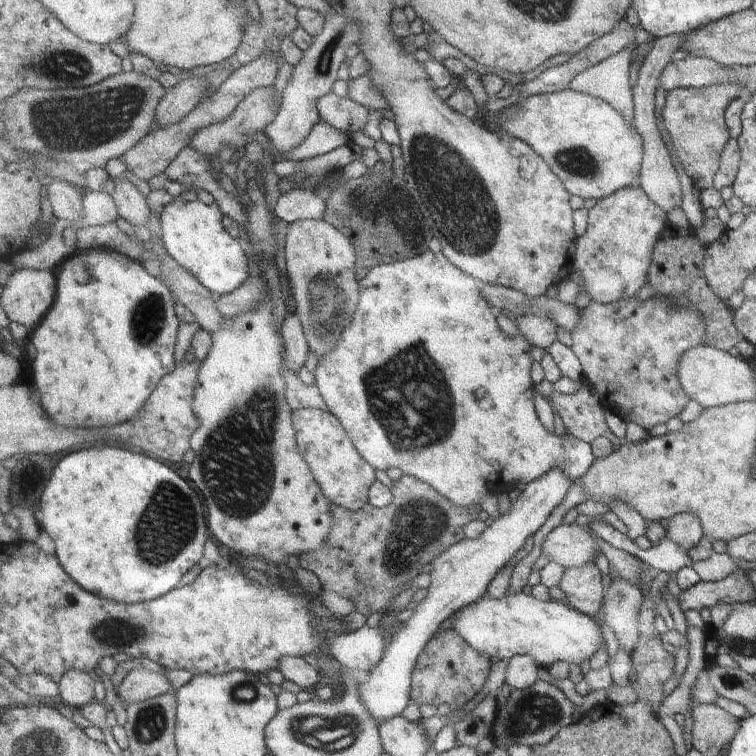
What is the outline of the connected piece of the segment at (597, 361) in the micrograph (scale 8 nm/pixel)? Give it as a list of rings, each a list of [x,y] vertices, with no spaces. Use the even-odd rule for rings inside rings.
[[[660,297],[646,301],[623,299],[604,305],[597,301],[583,309],[582,322],[573,332],[573,352],[580,358],[584,378],[589,388],[599,396],[606,409],[617,411],[627,422],[634,422],[645,430],[676,417],[689,401],[676,377],[676,364],[681,354],[700,344],[704,324],[694,307],[663,308]]]

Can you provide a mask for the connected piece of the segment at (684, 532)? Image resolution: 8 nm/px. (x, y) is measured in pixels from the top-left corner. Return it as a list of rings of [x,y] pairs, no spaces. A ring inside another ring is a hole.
[[[677,513],[669,517],[664,531],[664,536],[669,537],[683,552],[693,548],[703,536],[700,522],[693,513]]]

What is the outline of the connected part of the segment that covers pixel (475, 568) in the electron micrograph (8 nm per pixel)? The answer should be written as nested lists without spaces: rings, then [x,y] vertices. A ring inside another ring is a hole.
[[[561,468],[550,470],[543,477],[530,482],[508,515],[493,521],[478,539],[467,539],[448,548],[432,562],[431,585],[426,598],[419,602],[413,615],[387,646],[381,662],[369,671],[369,678],[360,684],[360,695],[378,725],[389,718],[399,717],[412,702],[410,688],[412,672],[420,654],[439,630],[439,626],[461,609],[477,603],[487,593],[493,578],[511,562],[511,558],[525,546],[527,538],[535,534],[553,514],[553,510],[564,502],[574,482]]]

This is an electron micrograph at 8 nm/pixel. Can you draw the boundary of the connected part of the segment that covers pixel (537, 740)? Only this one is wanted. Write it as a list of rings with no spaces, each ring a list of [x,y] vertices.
[[[545,675],[526,689],[511,688],[507,704],[499,709],[492,739],[496,746],[509,750],[515,745],[533,748],[548,745],[563,727],[573,724],[575,706]]]

